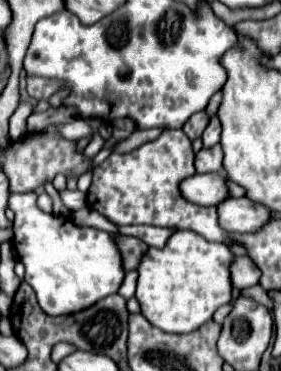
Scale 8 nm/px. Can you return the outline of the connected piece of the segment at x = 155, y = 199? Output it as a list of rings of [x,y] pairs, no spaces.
[[[163,132],[157,140],[127,154],[111,154],[105,162],[93,168],[93,182],[87,192],[87,204],[113,224],[153,224],[175,226],[177,230],[193,230],[211,242],[227,244],[227,232],[217,224],[217,210],[189,204],[179,194],[179,182],[195,174],[191,140],[185,132]]]

